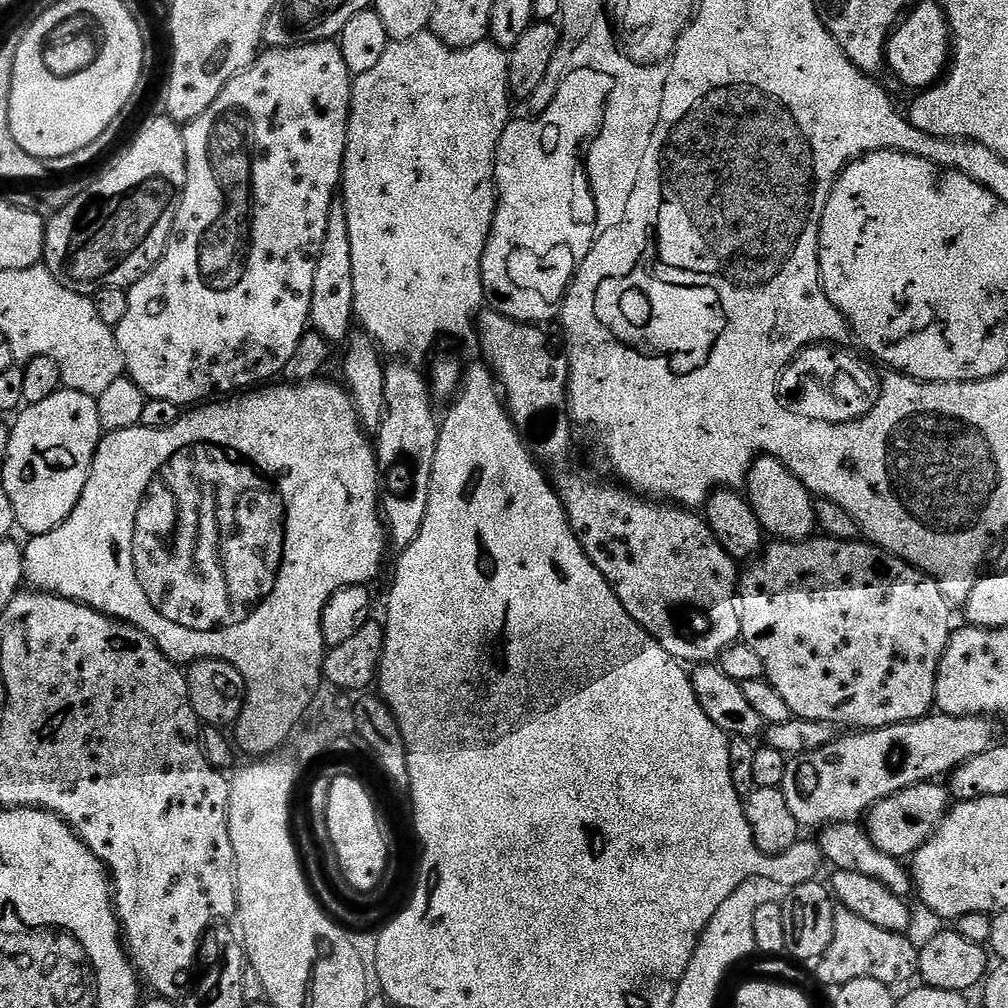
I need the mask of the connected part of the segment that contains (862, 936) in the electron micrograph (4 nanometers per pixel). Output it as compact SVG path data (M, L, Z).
M837 907L834 914L834 938L824 957L815 965L816 976L829 990L835 990L846 982L858 978L874 978L889 986L916 980L920 971L920 948L898 932L887 932L878 926L870 926L866 918L858 918L850 910Z

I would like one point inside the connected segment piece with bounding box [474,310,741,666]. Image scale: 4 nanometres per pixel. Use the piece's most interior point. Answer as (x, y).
(673, 577)

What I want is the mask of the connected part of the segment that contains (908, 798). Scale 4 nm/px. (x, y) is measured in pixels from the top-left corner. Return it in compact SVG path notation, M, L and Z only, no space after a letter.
M940 782L915 784L875 804L866 817L866 831L874 846L884 854L897 858L915 856L916 851L936 833L936 827L948 814L950 792L942 785Z

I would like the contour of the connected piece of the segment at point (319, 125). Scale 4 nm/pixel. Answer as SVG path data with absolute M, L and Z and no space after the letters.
M339 43L274 48L257 55L252 67L234 77L224 87L222 94L218 94L206 114L183 125L188 177L184 183L184 195L176 208L168 248L164 257L127 289L130 306L126 309L126 318L122 318L122 322L114 330L127 375L143 390L147 399L174 402L181 406L212 402L225 394L236 394L241 390L275 381L283 373L286 362L290 362L294 350L298 350L298 342L310 328L308 315L310 294L314 290L314 266L318 266L318 254L322 250L326 222L330 218L330 210L342 184L344 151L348 145L348 115L352 109L353 79L346 66L346 58L342 58L340 53Z

